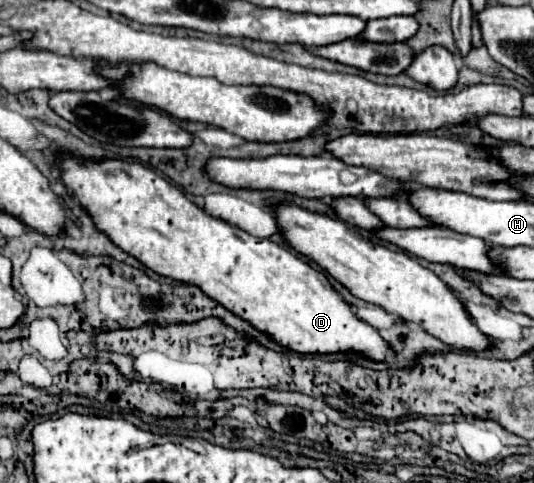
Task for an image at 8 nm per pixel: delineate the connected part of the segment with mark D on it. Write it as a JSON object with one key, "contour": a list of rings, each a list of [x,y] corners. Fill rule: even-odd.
{"contour":[[[63,158],[61,164],[61,178],[65,182],[65,186],[75,194],[75,198],[79,200],[81,206],[85,206],[89,212],[91,212],[91,218],[95,222],[95,226],[105,232],[119,248],[123,248],[125,252],[129,252],[131,256],[135,256],[139,262],[143,262],[147,268],[151,268],[153,272],[161,274],[161,276],[167,276],[167,278],[173,278],[173,280],[179,280],[179,282],[185,282],[185,284],[195,284],[197,288],[201,288],[205,294],[209,294],[209,298],[213,298],[215,302],[221,302],[221,306],[225,306],[227,310],[231,310],[233,314],[237,314],[241,320],[249,322],[253,328],[261,330],[263,334],[267,334],[273,342],[277,342],[279,346],[283,348],[289,348],[293,352],[299,352],[299,354],[347,354],[347,352],[355,352],[355,354],[363,354],[365,358],[373,360],[373,362],[385,362],[387,356],[395,356],[395,350],[387,344],[387,340],[379,334],[377,328],[373,328],[371,324],[367,324],[365,320],[357,318],[351,310],[351,306],[345,302],[345,298],[331,286],[329,278],[325,276],[325,272],[321,270],[315,270],[311,268],[305,260],[301,260],[299,256],[295,256],[289,248],[285,246],[279,246],[267,238],[257,238],[257,236],[251,236],[249,232],[245,230],[237,230],[237,226],[225,222],[225,220],[219,220],[219,218],[213,218],[209,216],[205,210],[197,208],[193,202],[189,202],[181,190],[177,186],[173,186],[171,182],[167,182],[165,178],[161,178],[159,174],[155,174],[153,170],[145,168],[143,164],[139,162],[131,162],[131,160],[101,160],[101,162],[85,162],[85,160],[79,160],[79,158]]]}

